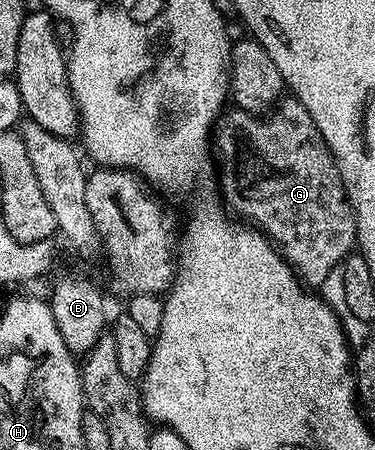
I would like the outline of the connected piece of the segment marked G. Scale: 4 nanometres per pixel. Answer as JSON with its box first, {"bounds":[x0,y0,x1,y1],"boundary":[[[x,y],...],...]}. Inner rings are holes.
{"bounds":[215,98,357,285],"boundary":[[[296,98],[282,99],[265,115],[234,107],[226,111],[216,125],[215,148],[229,155],[229,168],[221,172],[221,184],[225,187],[224,203],[229,203],[238,212],[238,217],[260,228],[276,244],[306,285],[321,285],[323,278],[327,278],[327,274],[331,274],[331,270],[335,270],[354,251],[357,219],[349,195],[345,193],[345,183],[341,181],[333,152],[315,126],[311,114],[307,114]]]}

